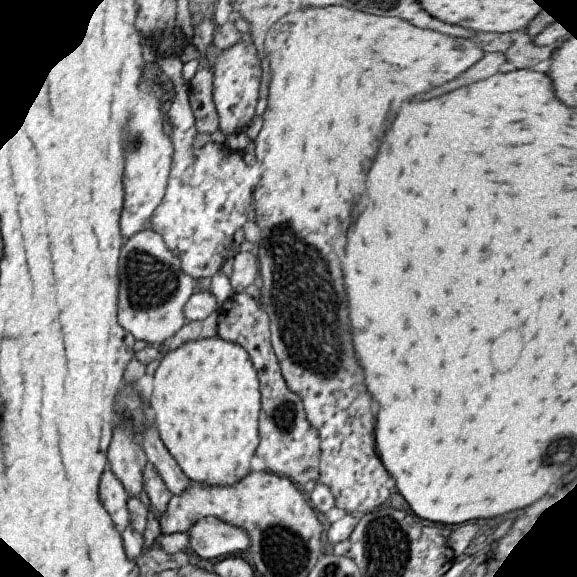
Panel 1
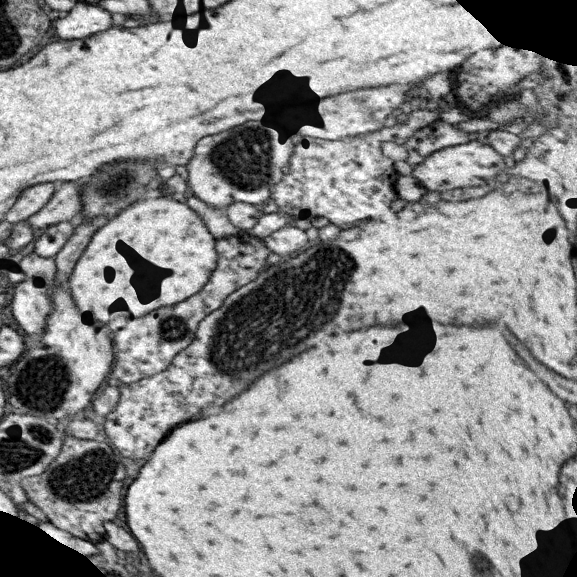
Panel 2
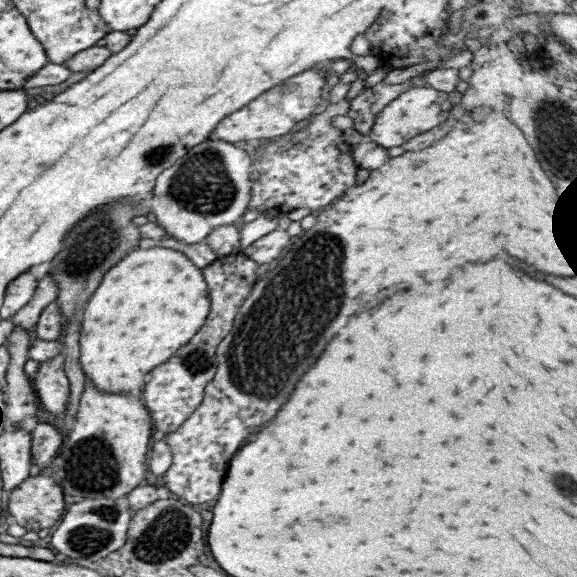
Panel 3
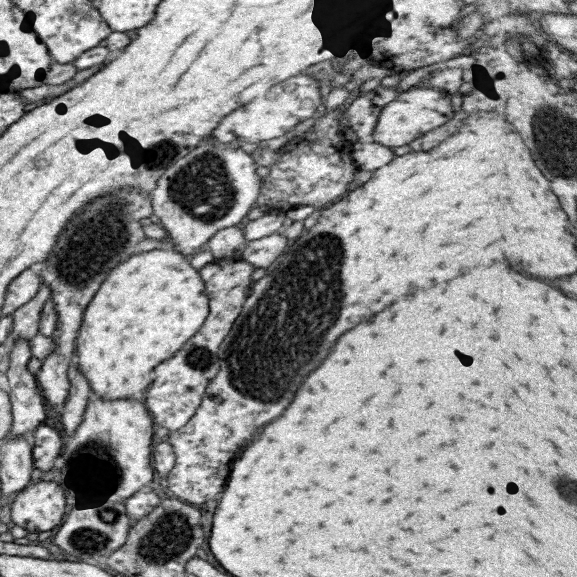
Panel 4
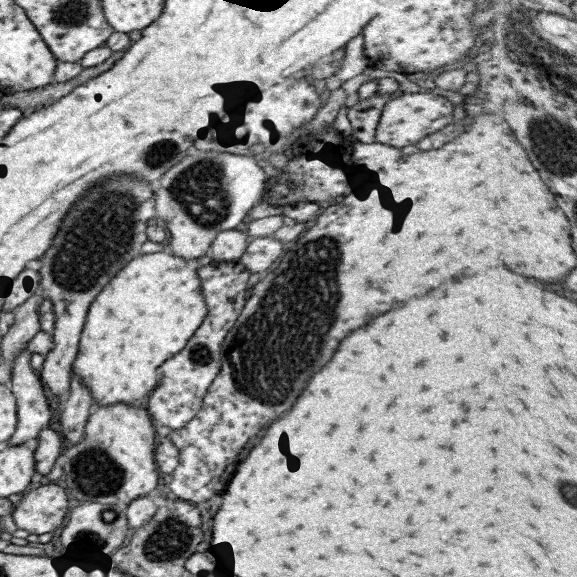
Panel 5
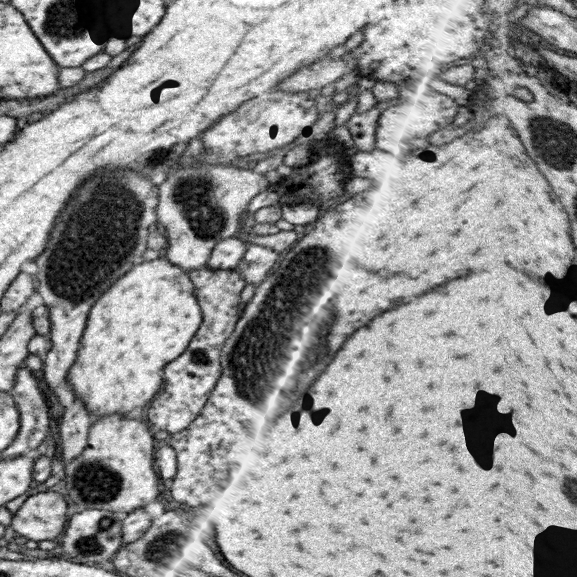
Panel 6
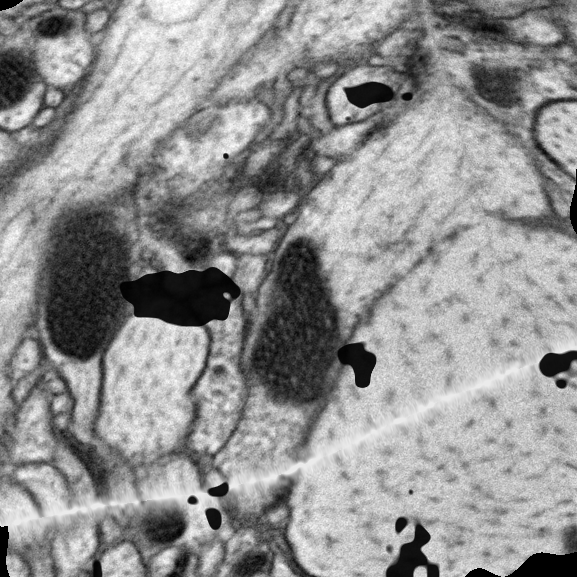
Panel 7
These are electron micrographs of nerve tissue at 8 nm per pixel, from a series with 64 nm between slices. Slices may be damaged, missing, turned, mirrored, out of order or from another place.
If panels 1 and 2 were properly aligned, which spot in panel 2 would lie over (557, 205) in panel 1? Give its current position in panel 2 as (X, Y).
(465, 507)

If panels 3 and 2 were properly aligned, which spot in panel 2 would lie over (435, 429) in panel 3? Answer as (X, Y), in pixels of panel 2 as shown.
(378, 471)

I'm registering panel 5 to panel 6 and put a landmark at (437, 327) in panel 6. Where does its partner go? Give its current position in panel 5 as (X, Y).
(434, 332)

